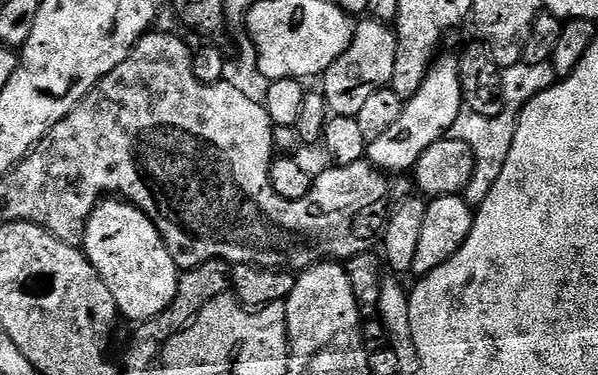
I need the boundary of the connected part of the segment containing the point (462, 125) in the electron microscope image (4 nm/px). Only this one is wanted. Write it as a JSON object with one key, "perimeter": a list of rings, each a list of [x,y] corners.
{"perimeter":[[[547,62],[544,64],[517,64],[505,69],[502,74],[502,94],[504,103],[498,116],[481,116],[469,110],[463,110],[456,118],[452,129],[453,139],[464,142],[474,155],[474,173],[468,182],[464,199],[471,205],[477,206],[488,198],[488,190],[500,178],[504,170],[504,162],[508,162],[508,150],[512,150],[514,131],[518,125],[518,113],[526,107],[526,103],[536,98],[544,90],[553,88],[556,83],[554,67]]]}

